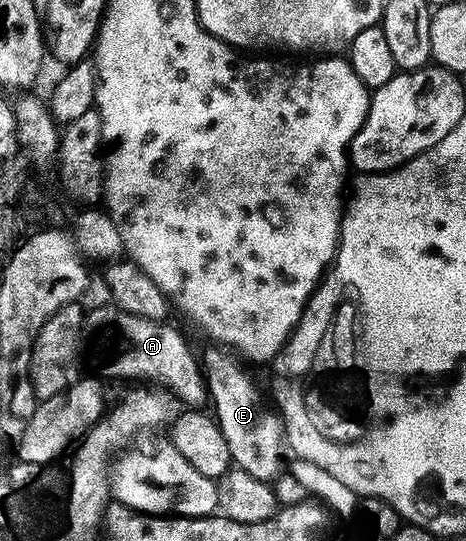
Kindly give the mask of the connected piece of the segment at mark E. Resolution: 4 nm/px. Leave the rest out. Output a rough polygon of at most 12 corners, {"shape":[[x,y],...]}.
{"shape":[[202,352],[231,459],[272,482],[286,464],[281,415],[245,363]]}

